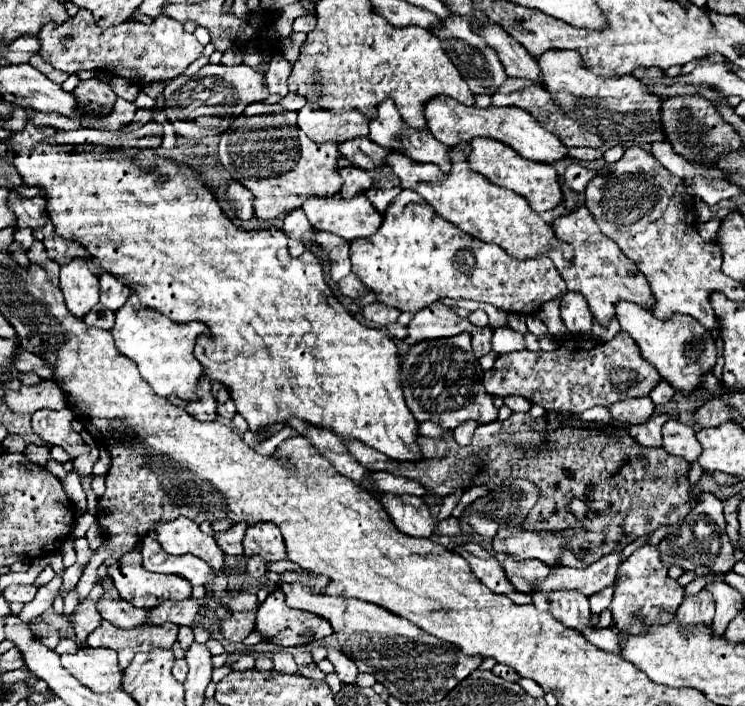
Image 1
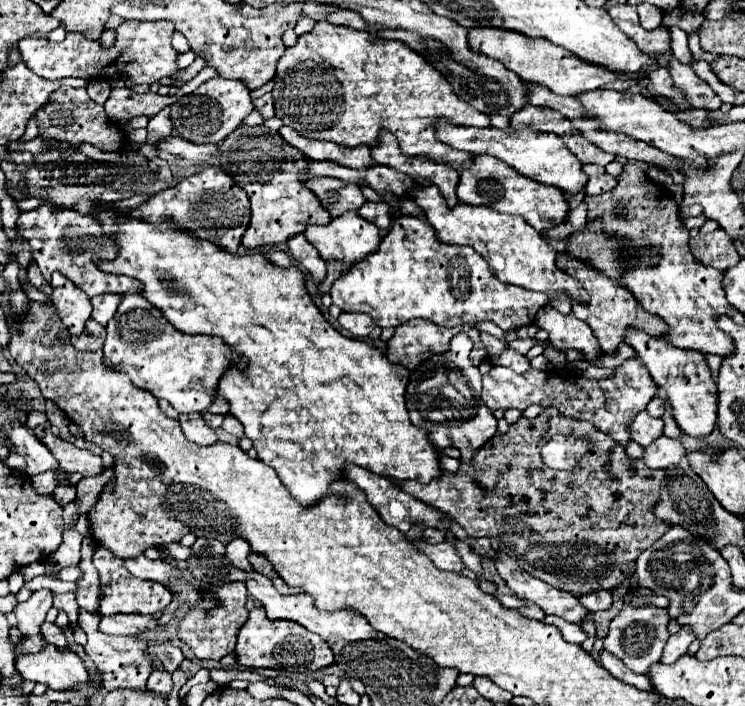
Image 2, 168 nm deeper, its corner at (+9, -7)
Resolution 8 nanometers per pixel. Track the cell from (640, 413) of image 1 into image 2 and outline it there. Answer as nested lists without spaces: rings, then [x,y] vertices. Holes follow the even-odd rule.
[[[640,412],[634,418],[630,430],[632,430],[632,440],[636,440],[642,446],[648,446],[654,438],[658,438],[662,434],[664,422],[662,422],[662,418],[652,418],[648,412]]]

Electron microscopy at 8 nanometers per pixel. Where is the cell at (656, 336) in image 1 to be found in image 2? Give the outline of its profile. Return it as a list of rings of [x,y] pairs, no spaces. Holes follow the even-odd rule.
[[[628,328],[624,332],[624,342],[634,348],[636,356],[648,368],[652,380],[660,390],[666,392],[666,398],[674,410],[674,420],[682,428],[682,432],[690,436],[706,436],[712,432],[716,422],[716,384],[710,378],[710,368],[706,364],[706,356],[698,350],[676,348],[664,338],[648,336],[636,328]]]

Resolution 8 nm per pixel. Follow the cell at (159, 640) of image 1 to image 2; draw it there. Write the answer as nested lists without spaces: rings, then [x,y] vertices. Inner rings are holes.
[[[79,610],[79,624],[84,628],[84,632],[88,634],[88,642],[84,646],[84,652],[92,658],[92,662],[96,664],[96,668],[102,674],[102,684],[106,690],[114,690],[114,688],[146,688],[146,680],[152,674],[152,656],[148,654],[148,642],[140,640],[140,638],[130,638],[130,636],[108,636],[102,634],[98,624],[100,624],[100,616]]]

